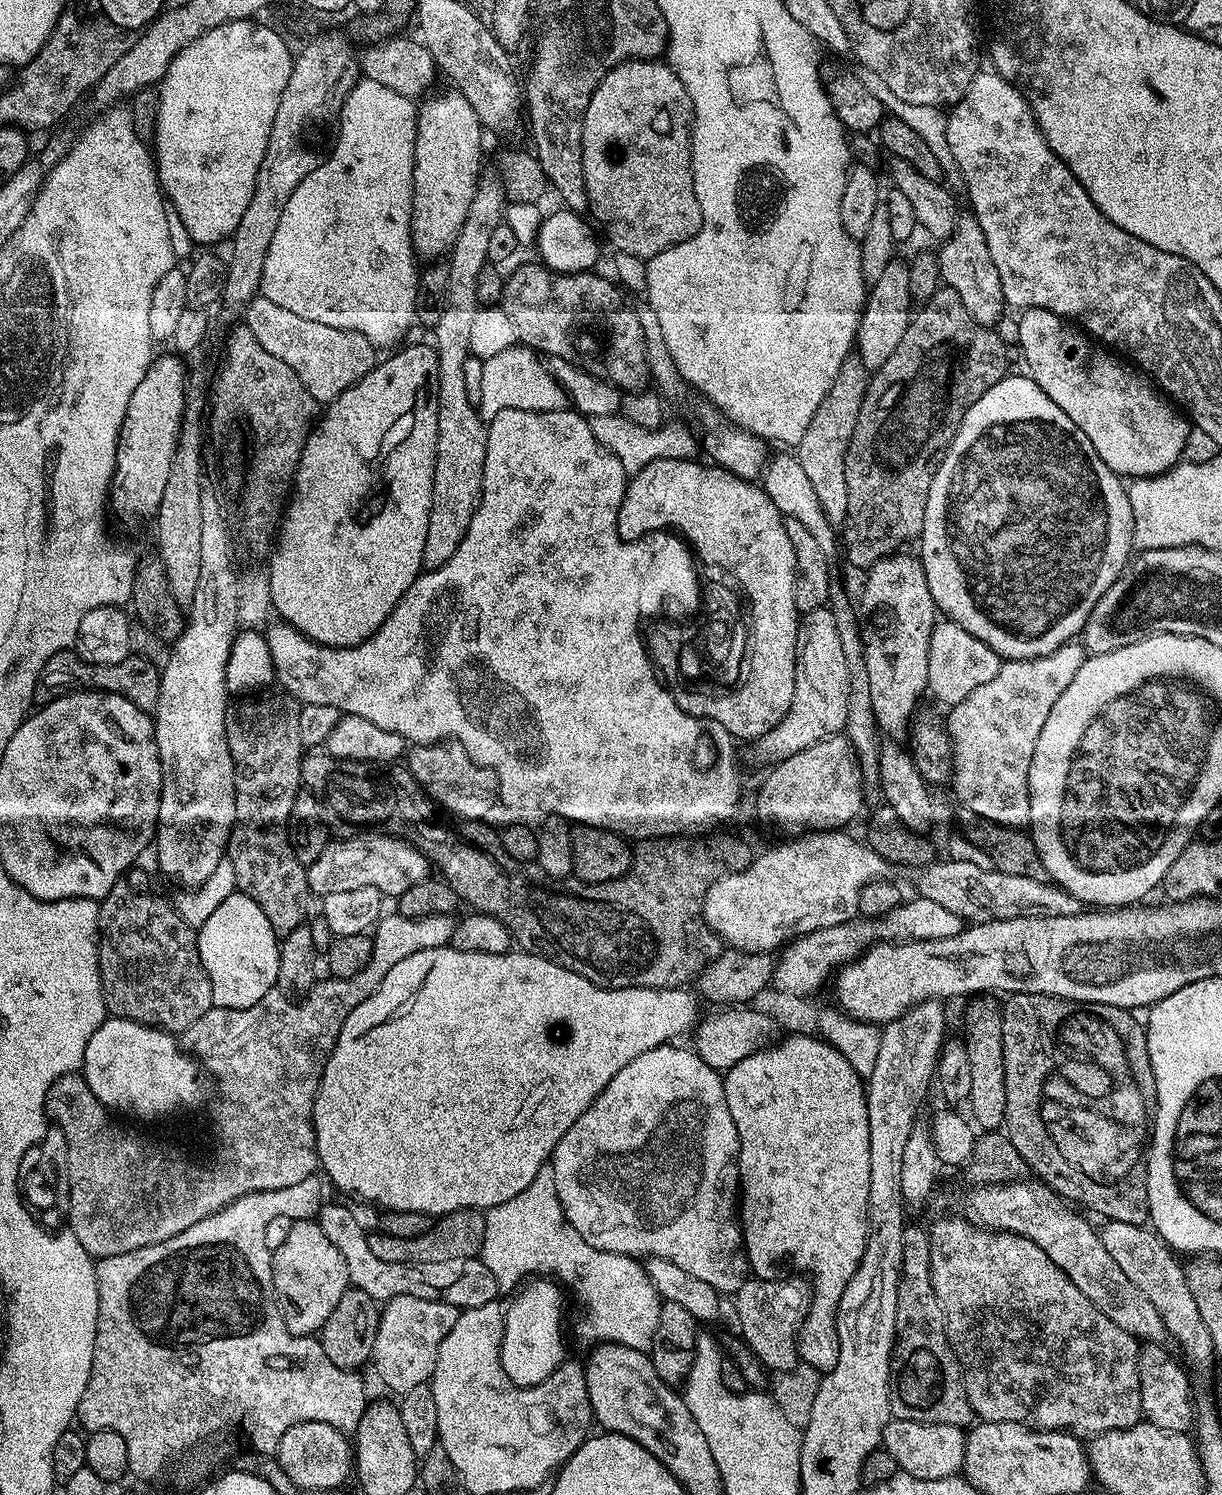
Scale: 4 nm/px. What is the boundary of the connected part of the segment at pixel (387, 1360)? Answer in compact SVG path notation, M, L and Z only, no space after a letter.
M396 1296L383 1305L378 1334L374 1338L371 1363L376 1364L380 1380L395 1394L414 1390L414 1386L429 1383L438 1362L442 1338L450 1334L458 1310L453 1304L413 1296Z

